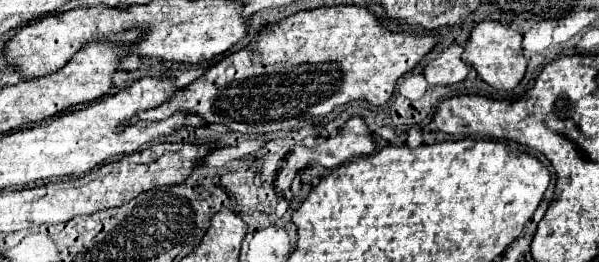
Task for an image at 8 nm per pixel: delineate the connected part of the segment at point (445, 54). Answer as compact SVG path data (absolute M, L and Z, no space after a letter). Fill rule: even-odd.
M453 44L447 50L443 50L439 58L431 60L423 70L427 82L429 84L455 84L455 82L465 80L469 74L469 66L461 60L461 52L463 48Z

